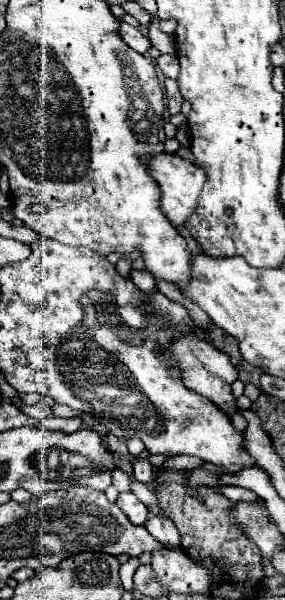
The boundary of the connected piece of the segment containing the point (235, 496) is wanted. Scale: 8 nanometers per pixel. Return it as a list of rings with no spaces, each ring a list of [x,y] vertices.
[[[214,486],[220,494],[224,494],[228,500],[232,500],[232,502],[238,502],[238,500],[248,500],[248,502],[254,502],[254,498],[256,498],[256,494],[254,492],[250,492],[250,490],[246,490],[246,488],[240,488],[240,486]]]

